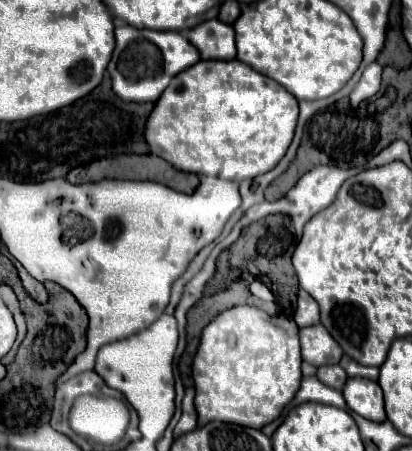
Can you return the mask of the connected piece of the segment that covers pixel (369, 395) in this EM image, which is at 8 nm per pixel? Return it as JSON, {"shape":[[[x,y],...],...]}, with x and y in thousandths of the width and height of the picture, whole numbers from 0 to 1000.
{"shape":[[[850,836],[830,863],[830,876],[859,916],[888,929],[903,929],[903,933],[937,929],[927,867],[913,845],[879,840],[879,836]]]}

